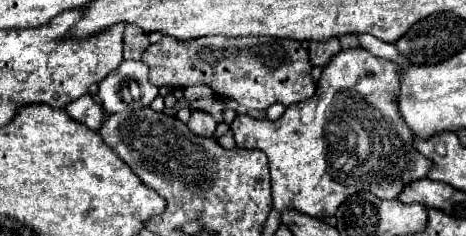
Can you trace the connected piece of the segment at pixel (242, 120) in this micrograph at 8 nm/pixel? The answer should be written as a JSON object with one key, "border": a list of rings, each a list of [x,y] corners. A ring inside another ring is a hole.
{"border":[[[363,48],[341,50],[323,68],[317,92],[309,100],[289,106],[279,120],[255,120],[249,114],[237,114],[231,124],[235,144],[239,148],[261,150],[269,158],[272,205],[277,211],[297,208],[315,218],[329,218],[355,192],[371,192],[391,200],[397,198],[403,184],[427,176],[431,160],[415,152],[411,130],[399,114],[399,72],[401,68],[395,62],[377,58]]]}

